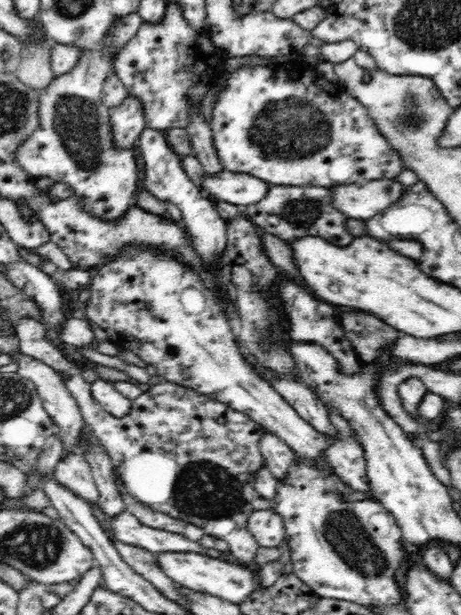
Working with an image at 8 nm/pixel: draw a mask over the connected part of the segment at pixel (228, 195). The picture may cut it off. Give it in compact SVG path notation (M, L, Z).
M221 172L204 174L199 186L212 199L243 207L261 200L267 192L267 184L247 173Z

